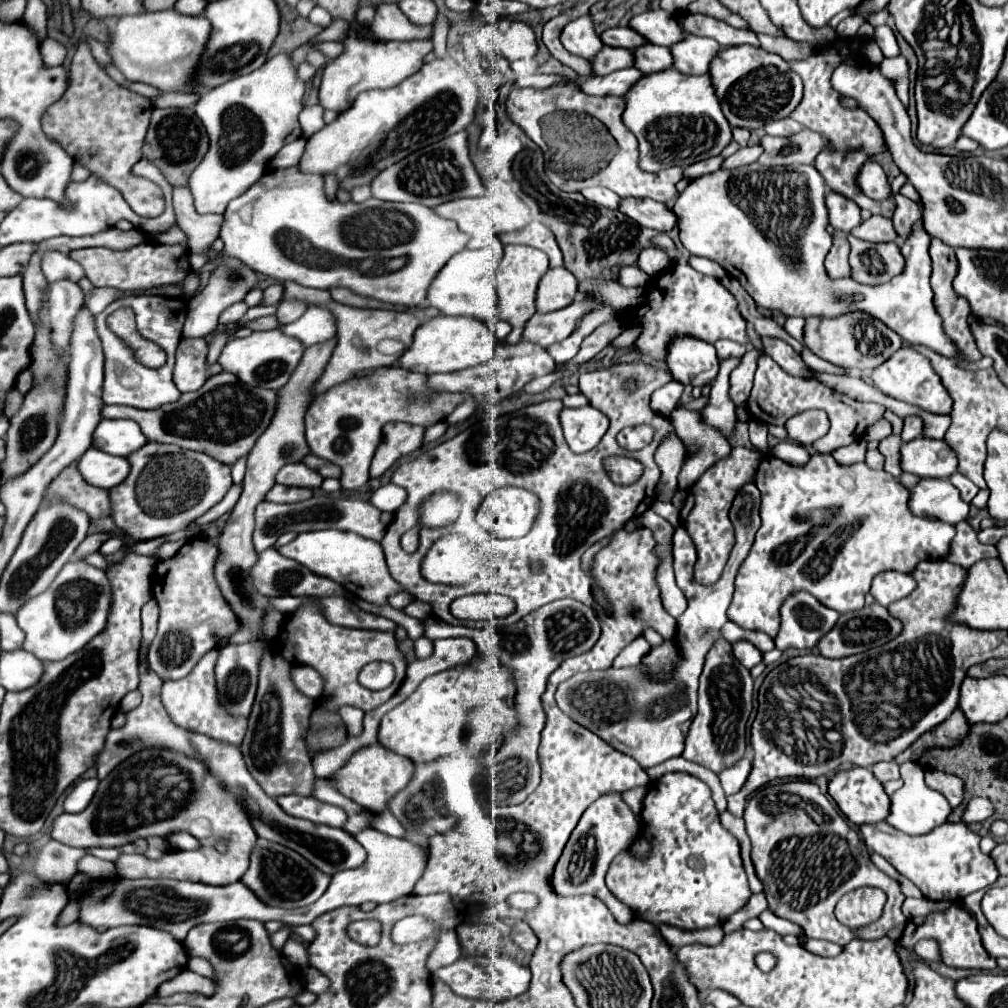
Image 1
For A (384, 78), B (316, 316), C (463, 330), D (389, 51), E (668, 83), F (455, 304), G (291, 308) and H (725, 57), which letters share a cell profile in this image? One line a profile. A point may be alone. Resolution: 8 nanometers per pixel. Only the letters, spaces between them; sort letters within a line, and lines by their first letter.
A D
B
C
E
F
G
H

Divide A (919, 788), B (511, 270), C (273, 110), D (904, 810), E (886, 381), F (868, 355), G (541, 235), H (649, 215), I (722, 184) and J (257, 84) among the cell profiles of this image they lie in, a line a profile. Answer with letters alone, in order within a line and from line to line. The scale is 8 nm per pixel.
A D
B
C J
E
F
G
H
I

